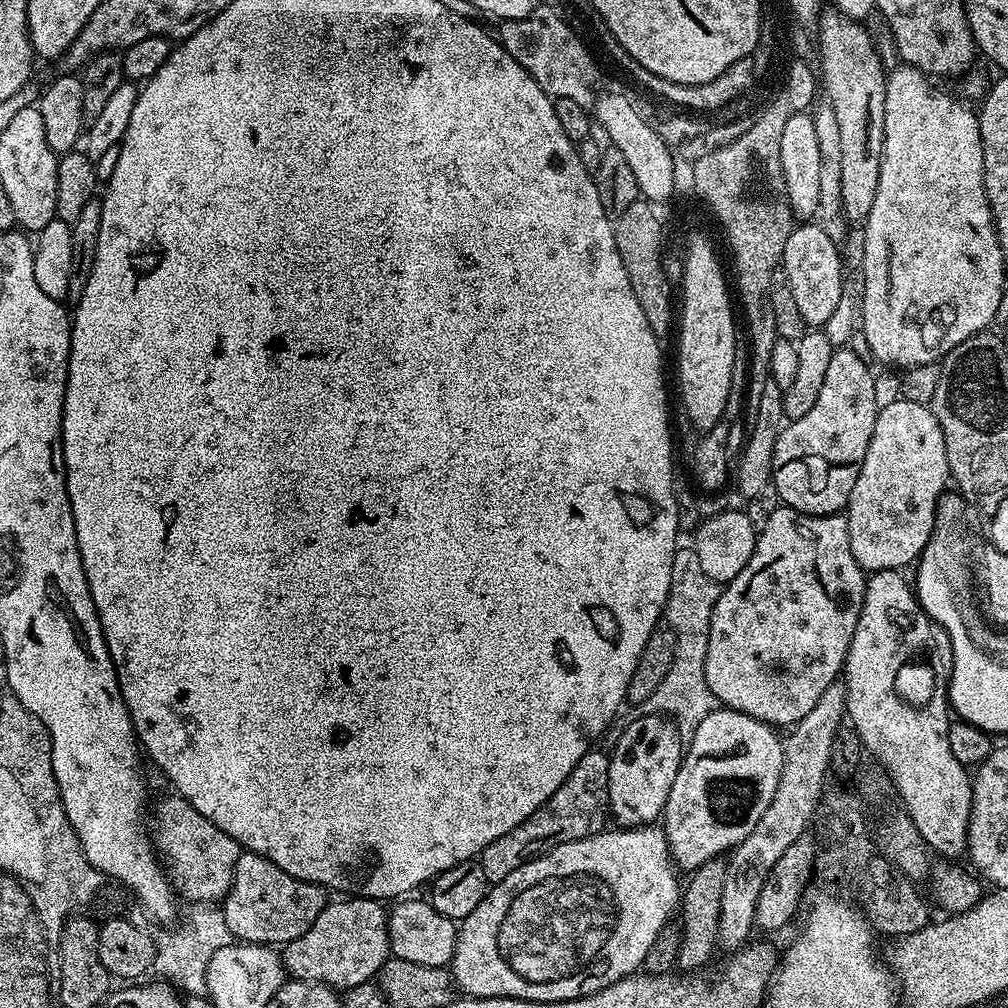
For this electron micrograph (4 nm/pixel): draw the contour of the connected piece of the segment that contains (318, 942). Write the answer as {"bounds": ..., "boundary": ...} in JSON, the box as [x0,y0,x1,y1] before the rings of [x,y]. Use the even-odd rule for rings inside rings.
{"bounds":[283,898,389,990],"boundary":[[[367,898],[340,899],[344,900],[333,899],[324,907],[322,914],[314,918],[314,926],[310,926],[302,938],[283,945],[284,971],[291,979],[313,980],[329,988],[347,990],[371,981],[389,960],[385,905]]]}

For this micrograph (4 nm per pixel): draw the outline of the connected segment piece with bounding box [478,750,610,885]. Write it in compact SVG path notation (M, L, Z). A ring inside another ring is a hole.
M590 750L570 770L566 782L554 790L554 794L526 822L514 826L510 834L502 834L502 838L494 838L490 846L486 846L480 851L478 863L486 874L489 885L500 884L506 874L518 870L526 861L533 856L543 856L552 848L557 848L560 844L574 842L582 838L590 838L594 834L605 831L610 820L610 809L608 806L608 787L610 786L610 766L608 765L610 756L607 751L596 752Z

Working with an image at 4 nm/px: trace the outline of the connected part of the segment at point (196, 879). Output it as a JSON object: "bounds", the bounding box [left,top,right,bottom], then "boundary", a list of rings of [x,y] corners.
{"bounds":[155,794,242,905],"boundary":[[[179,794],[171,795],[156,804],[155,847],[170,869],[175,891],[183,899],[185,896],[186,899],[192,900],[193,905],[215,905],[217,902],[223,901],[224,895],[230,890],[236,863],[242,849],[237,840],[230,838],[230,834],[218,830],[218,826],[214,826],[214,822],[210,822],[210,818],[202,818],[202,814],[198,814],[198,810],[194,810],[194,806],[190,806],[190,802],[186,802]]]}

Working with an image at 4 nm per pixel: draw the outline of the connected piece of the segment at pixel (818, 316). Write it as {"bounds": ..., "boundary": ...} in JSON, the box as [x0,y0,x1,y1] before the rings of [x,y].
{"bounds":[781,222,844,326],"boundary":[[[804,222],[797,225],[786,240],[781,269],[783,279],[794,294],[794,303],[802,313],[805,325],[824,326],[824,323],[840,308],[840,299],[844,296],[844,272],[838,252],[837,241],[816,222]]]}

